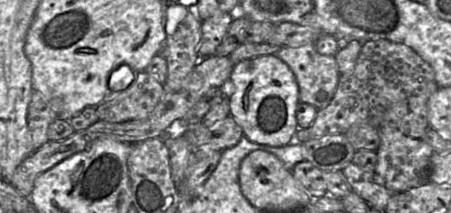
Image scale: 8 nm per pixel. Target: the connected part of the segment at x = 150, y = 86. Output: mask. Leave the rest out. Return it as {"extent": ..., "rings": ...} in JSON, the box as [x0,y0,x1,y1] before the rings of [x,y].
{"extent":[96,71,164,123],"rings":[[[141,71],[126,89],[109,94],[96,107],[99,120],[110,123],[144,120],[154,110],[164,90],[164,84],[147,71]]]}

